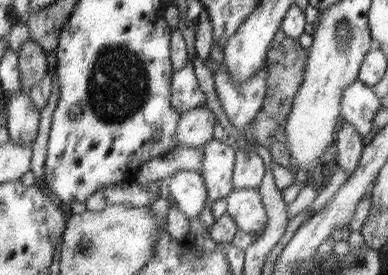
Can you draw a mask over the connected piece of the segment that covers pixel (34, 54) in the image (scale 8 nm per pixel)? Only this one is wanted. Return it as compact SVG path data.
M28 41L20 47L18 70L20 70L21 88L28 92L49 72L47 53L40 44Z

